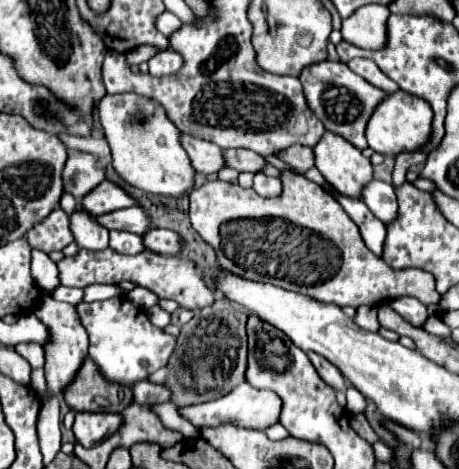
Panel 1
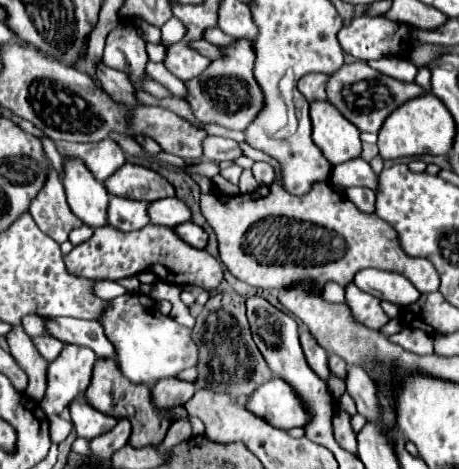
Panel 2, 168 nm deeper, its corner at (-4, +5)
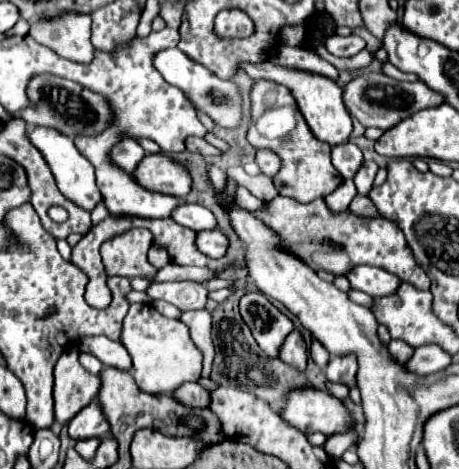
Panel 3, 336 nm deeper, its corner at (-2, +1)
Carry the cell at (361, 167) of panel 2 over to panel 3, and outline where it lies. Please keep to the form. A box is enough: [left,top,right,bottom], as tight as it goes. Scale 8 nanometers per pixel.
[331,142,363,178]

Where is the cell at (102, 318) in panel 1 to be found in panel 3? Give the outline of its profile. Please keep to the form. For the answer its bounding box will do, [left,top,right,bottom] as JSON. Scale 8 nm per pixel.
[121,304,201,394]

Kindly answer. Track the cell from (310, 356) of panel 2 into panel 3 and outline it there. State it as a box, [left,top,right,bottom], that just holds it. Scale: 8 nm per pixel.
[281,330,309,372]

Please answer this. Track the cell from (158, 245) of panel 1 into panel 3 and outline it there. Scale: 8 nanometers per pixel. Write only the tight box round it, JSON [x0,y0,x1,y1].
[195,230,227,258]

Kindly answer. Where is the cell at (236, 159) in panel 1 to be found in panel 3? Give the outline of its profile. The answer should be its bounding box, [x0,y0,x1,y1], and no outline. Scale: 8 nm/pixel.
[185,138,223,156]

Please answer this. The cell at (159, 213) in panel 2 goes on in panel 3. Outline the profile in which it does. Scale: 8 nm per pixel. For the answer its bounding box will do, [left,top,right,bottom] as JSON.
[171,202,215,232]

